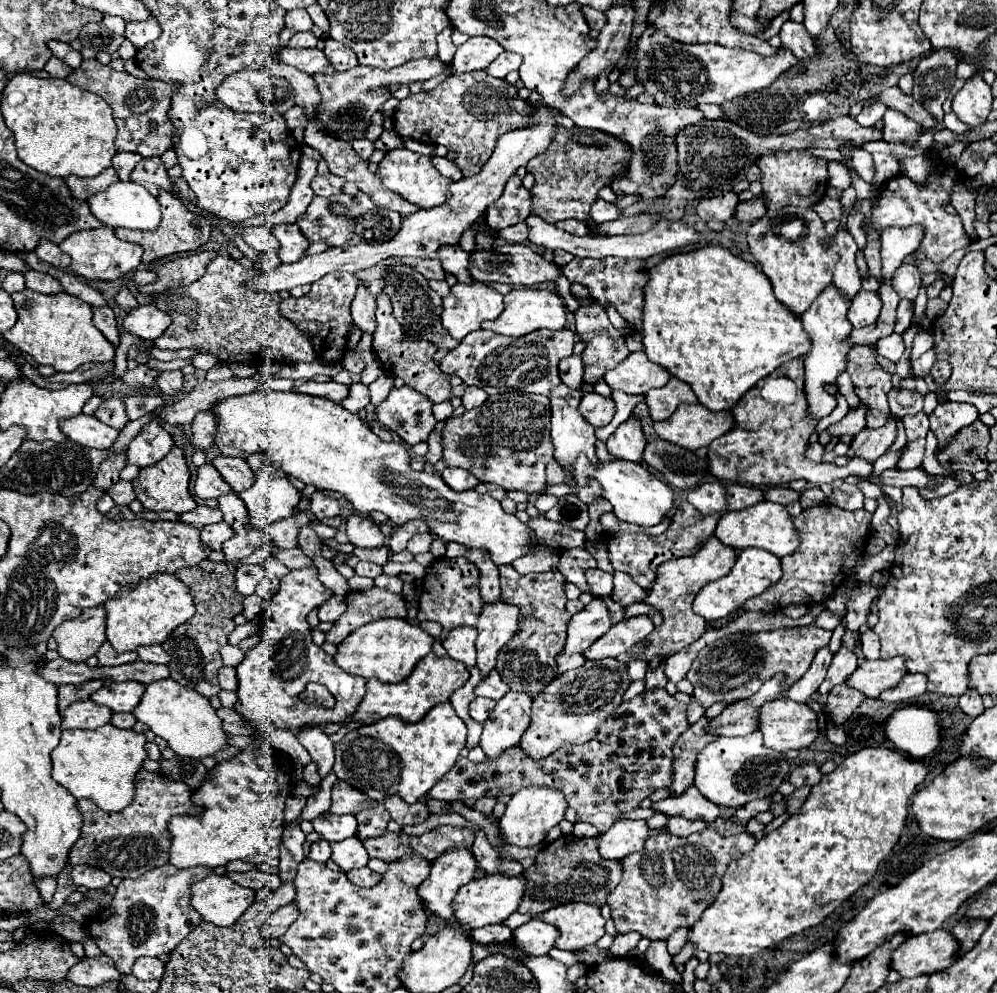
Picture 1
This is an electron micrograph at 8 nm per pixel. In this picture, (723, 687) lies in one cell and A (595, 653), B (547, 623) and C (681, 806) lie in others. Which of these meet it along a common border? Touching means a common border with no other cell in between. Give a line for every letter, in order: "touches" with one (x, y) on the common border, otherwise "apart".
A: apart
B: apart
C: apart

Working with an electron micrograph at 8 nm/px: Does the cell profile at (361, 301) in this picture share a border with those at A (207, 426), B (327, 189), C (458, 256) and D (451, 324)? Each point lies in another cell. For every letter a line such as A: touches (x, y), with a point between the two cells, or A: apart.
A: apart
B: apart
C: apart
D: apart

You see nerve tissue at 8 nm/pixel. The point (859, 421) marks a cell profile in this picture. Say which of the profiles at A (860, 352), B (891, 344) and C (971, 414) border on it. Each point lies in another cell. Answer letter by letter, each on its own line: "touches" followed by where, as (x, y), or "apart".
A: touches (868, 411)
B: apart
C: apart

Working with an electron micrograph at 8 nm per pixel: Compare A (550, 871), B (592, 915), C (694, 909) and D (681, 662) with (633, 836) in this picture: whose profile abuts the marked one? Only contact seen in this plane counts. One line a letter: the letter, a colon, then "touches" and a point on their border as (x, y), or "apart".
A: touches (602, 854)
B: apart
C: touches (638, 850)
D: apart

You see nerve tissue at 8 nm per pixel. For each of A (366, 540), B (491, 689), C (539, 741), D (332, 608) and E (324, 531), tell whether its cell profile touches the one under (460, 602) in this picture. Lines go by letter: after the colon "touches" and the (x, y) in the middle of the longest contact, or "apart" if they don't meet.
A: apart
B: apart
C: apart
D: apart
E: apart

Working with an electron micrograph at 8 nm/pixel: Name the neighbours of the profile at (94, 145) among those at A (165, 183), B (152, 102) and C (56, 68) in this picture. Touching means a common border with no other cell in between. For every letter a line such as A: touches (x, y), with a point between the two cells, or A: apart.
A: apart
B: touches (102, 99)
C: touches (57, 77)

